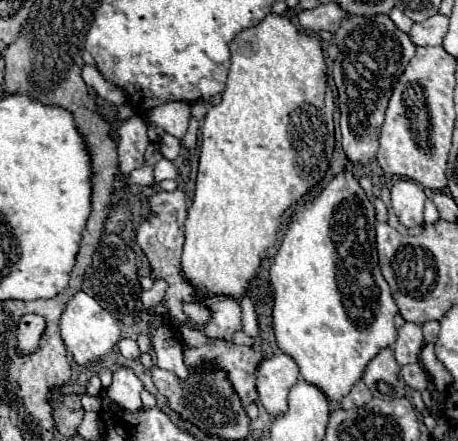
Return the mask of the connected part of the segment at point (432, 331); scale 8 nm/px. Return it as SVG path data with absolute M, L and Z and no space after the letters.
M438 321L424 323L424 325L422 325L422 331L424 331L424 341L426 341L426 343L434 343L436 337L438 337L438 331L440 331L440 323L438 323Z

